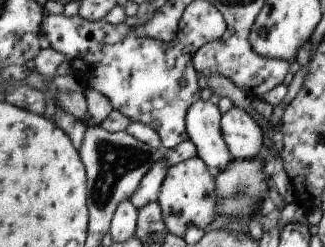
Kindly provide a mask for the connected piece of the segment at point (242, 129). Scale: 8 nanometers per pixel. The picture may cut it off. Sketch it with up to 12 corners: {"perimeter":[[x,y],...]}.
{"perimeter":[[242,108],[219,118],[232,159],[263,152],[262,130]]}

